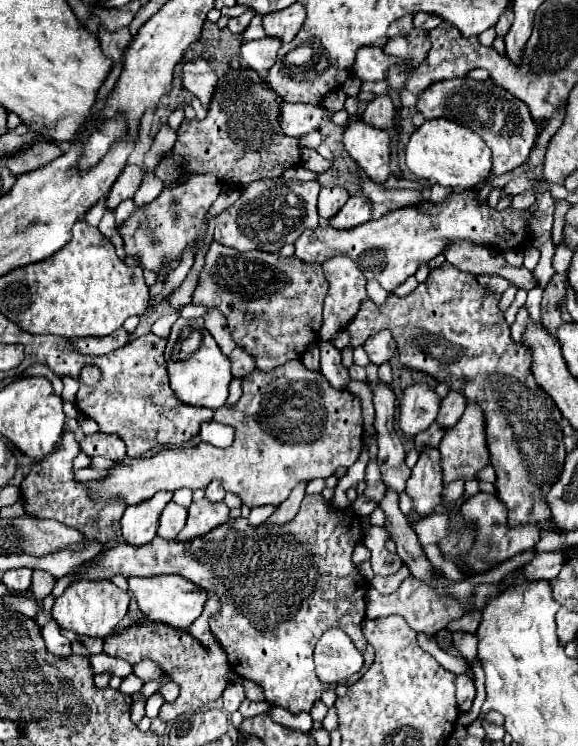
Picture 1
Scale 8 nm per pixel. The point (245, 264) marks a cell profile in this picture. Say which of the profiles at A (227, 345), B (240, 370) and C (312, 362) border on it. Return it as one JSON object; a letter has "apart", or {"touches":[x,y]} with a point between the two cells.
{"A":{"touches":[226,323]},"B":{"touches":[248,354]},"C":{"touches":[307,348]}}

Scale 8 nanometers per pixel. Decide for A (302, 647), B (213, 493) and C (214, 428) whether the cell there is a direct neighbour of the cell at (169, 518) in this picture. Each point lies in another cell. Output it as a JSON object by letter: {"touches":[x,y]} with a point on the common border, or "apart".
{"A":{"touches":[165,538]},"B":"apart","C":"apart"}

